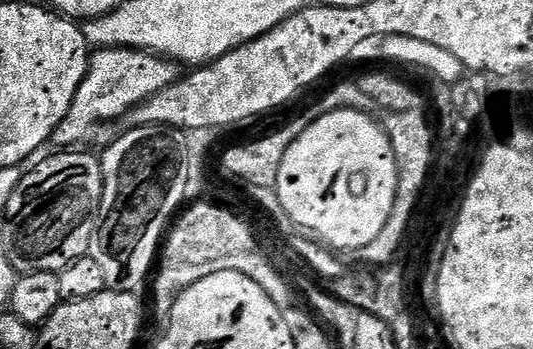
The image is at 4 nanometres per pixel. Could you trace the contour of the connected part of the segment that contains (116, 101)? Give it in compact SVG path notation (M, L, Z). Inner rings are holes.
M103 47L92 52L89 71L83 85L75 95L67 117L55 129L51 140L57 149L73 149L81 143L100 123L112 119L124 120L133 108L155 93L167 89L175 82L174 64L151 51L135 51L132 47Z

